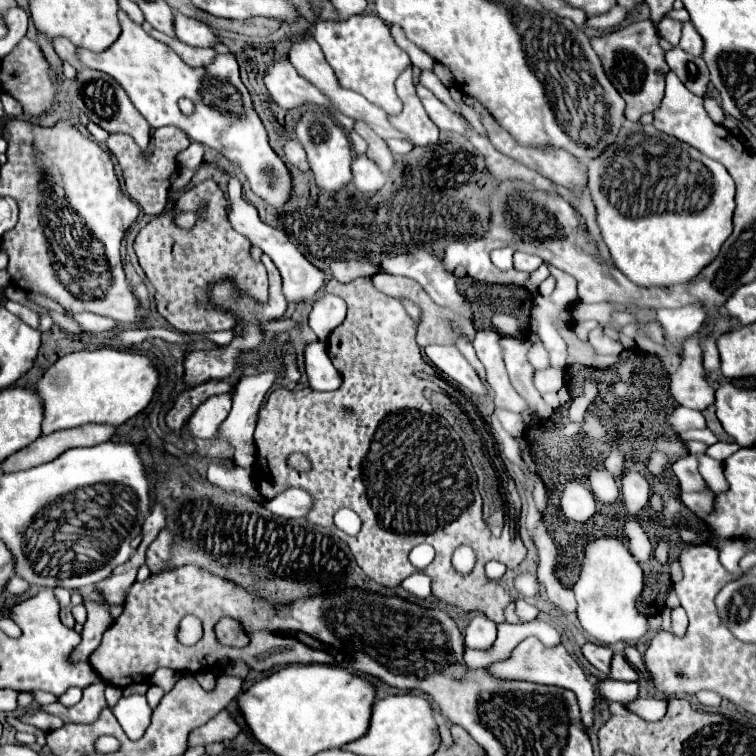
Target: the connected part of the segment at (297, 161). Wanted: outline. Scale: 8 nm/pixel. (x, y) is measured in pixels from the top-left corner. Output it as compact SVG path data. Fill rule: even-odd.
M290 140L290 142L284 144L284 160L290 162L290 164L294 164L302 172L310 170L308 162L306 162L306 156L304 156L304 150L300 148L298 140Z

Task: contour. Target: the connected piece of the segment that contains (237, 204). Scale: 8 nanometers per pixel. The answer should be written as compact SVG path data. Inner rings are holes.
M230 174L228 180L228 200L232 202L232 208L230 208L230 222L232 226L244 234L254 246L258 246L264 254L270 256L270 260L276 264L276 268L280 270L282 274L282 282L284 282L284 296L288 298L288 302L308 302L324 284L324 272L318 270L316 266L312 266L304 256L302 252L296 248L296 244L290 242L290 238L278 230L278 228L272 228L268 224L264 224L256 212L256 208L252 204L248 204L244 198L242 198L242 184L236 176Z

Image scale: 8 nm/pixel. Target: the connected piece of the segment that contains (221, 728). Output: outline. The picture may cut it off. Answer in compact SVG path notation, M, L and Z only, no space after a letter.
M222 710L218 716L208 720L204 726L196 728L190 736L190 746L198 744L210 744L210 742L222 742L222 740L232 740L240 734L240 724L234 720L234 716L228 710Z

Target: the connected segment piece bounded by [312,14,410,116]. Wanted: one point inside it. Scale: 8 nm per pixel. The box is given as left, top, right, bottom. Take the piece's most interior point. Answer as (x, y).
(361, 53)

